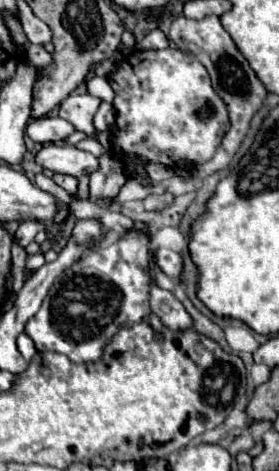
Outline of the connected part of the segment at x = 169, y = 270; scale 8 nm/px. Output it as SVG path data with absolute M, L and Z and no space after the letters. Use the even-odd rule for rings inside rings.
M161 247L161 249L155 251L155 257L157 257L159 269L161 269L167 277L173 277L173 279L179 277L181 267L183 267L183 261L181 261L181 255L179 255L179 253Z

